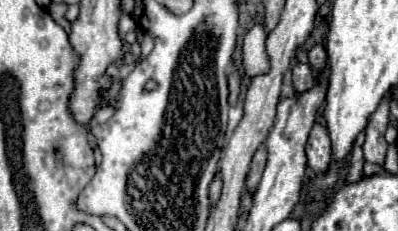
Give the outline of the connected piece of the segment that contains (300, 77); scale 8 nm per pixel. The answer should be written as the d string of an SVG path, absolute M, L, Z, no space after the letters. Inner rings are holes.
M297 62L293 66L293 86L295 86L295 90L305 92L305 90L309 90L313 86L313 82L315 82L315 74L313 74L311 66Z

